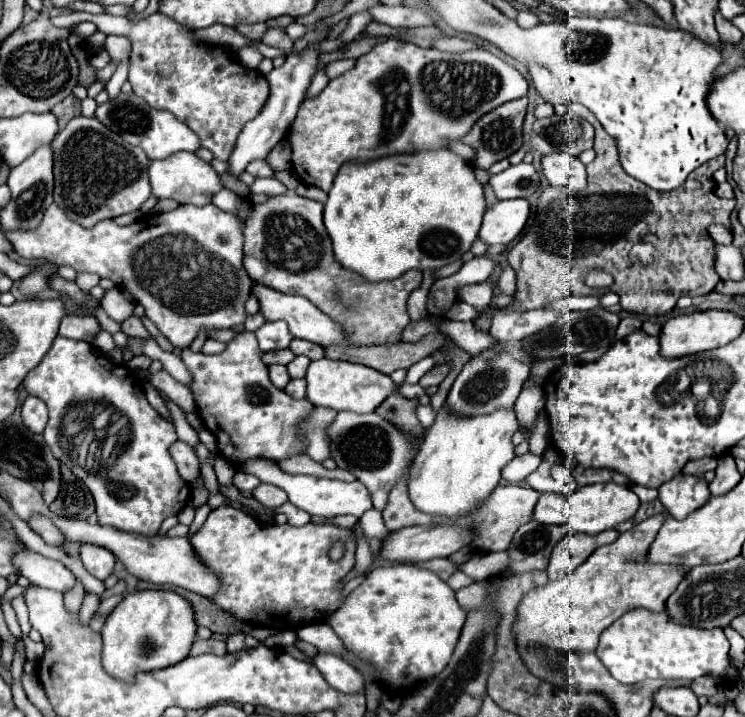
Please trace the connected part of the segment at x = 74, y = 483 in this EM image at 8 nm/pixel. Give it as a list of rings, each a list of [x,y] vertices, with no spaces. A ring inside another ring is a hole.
[[[61,466],[61,472],[63,472],[61,492],[49,506],[51,512],[71,520],[87,520],[95,512],[91,492],[79,478],[73,476],[73,472],[67,466]]]

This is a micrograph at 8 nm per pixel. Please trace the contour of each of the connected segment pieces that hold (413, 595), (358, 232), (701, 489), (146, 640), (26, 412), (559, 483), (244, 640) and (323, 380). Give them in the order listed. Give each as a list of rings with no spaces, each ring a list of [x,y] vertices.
[[[395,564],[371,570],[365,580],[347,596],[343,606],[325,620],[325,624],[335,630],[347,648],[359,652],[363,660],[367,658],[367,662],[373,664],[381,674],[381,680],[387,684],[387,688],[393,694],[399,694],[401,688],[407,690],[417,680],[433,678],[443,672],[459,640],[465,616],[467,614],[455,600],[455,592],[435,572],[413,564]]]
[[[447,148],[427,150],[419,154],[383,156],[371,162],[345,162],[329,190],[323,210],[323,222],[333,242],[335,258],[343,268],[363,274],[367,280],[393,280],[407,270],[441,268],[459,260],[479,234],[485,214],[483,186],[475,178],[469,162]]]
[[[679,474],[659,488],[659,500],[663,508],[679,520],[705,506],[709,498],[711,492],[707,488],[707,482],[687,474]]]
[[[139,590],[127,594],[107,616],[101,636],[105,670],[119,680],[133,680],[135,672],[167,668],[189,656],[197,636],[195,608],[173,590]]]
[[[29,396],[23,406],[21,406],[21,418],[23,418],[23,424],[35,432],[35,434],[43,434],[45,430],[45,424],[47,424],[47,406],[35,398],[35,396]]]
[[[543,458],[539,468],[527,476],[527,482],[537,492],[559,492],[569,496],[575,490],[575,480],[571,472],[555,462],[549,462]]]
[[[233,634],[227,638],[227,652],[241,652],[241,650],[247,650],[247,648],[255,648],[255,644],[259,644],[257,638],[249,636],[249,634]]]
[[[313,360],[307,368],[307,400],[315,406],[325,406],[333,410],[353,410],[359,414],[375,412],[375,408],[397,388],[395,382],[373,368],[345,362],[345,360]]]

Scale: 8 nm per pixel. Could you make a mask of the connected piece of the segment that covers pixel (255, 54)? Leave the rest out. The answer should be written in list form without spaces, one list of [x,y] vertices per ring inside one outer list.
[[[251,46],[243,47],[237,52],[237,54],[241,64],[251,69],[257,69],[263,59],[262,54]]]

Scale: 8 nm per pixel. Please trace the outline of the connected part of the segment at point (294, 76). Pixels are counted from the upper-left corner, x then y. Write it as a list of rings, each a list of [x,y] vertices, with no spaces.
[[[311,46],[305,48],[305,52],[301,54],[295,54],[295,56],[289,56],[285,60],[285,64],[281,68],[273,68],[265,78],[271,86],[271,94],[269,94],[269,100],[267,104],[263,106],[261,114],[257,118],[253,118],[251,122],[245,124],[243,132],[239,134],[237,138],[237,144],[235,144],[235,150],[229,158],[229,172],[231,174],[239,174],[245,170],[245,166],[251,162],[251,160],[257,160],[257,158],[265,158],[267,152],[287,136],[287,130],[291,126],[291,122],[295,120],[297,116],[297,110],[299,110],[299,104],[303,102],[305,98],[305,92],[311,84],[311,78],[315,74],[315,68],[317,68],[317,56],[319,52]]]

